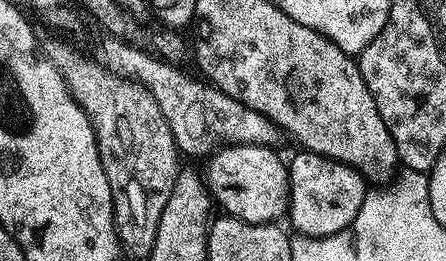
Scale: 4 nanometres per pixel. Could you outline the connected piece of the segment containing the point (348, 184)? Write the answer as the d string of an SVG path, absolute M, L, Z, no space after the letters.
M305 149L297 152L288 159L288 170L290 172L290 206L288 208L288 220L295 228L293 229L299 235L311 235L314 239L328 237L340 233L348 227L360 213L360 205L367 197L368 184L362 178L359 171L352 170L348 165L332 161L323 155L317 155Z

